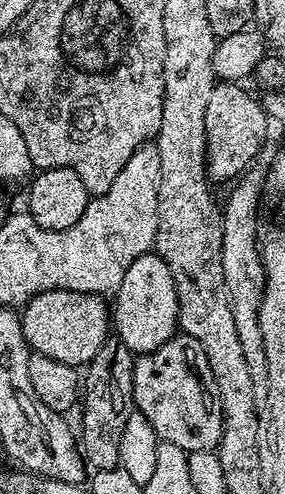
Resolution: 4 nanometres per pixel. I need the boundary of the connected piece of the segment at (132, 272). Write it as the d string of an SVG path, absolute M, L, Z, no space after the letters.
M155 251L147 252L142 258L134 258L114 293L115 335L132 353L143 354L158 350L158 346L177 335L179 323L178 294L170 266L166 266Z

